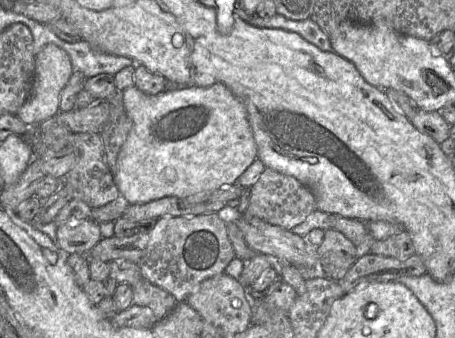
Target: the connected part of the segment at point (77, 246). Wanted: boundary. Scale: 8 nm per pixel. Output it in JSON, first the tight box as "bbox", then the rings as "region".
{"bbox":[56,219,102,255],"region":[[[87,219],[59,225],[56,244],[68,255],[87,254],[102,239],[98,223]]]}

